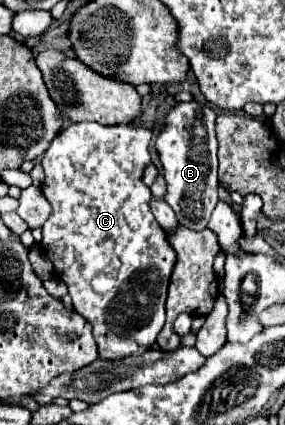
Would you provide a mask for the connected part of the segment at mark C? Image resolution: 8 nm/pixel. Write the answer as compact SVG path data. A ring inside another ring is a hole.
M72 123L68 129L64 129L50 145L50 149L44 153L42 157L42 167L46 173L46 179L42 183L42 193L44 197L50 201L52 205L52 215L50 219L44 223L42 227L42 241L40 241L40 249L44 251L44 255L54 263L54 271L56 275L66 283L68 293L72 297L72 305L74 309L86 317L92 323L94 329L94 339L98 345L98 353L100 359L124 359L130 355L142 355L144 351L148 351L154 343L156 337L160 333L160 329L164 327L166 321L166 311L164 311L164 303L166 303L166 287L170 283L170 271L174 267L174 249L170 247L166 233L162 231L162 227L158 225L158 221L154 219L152 211L150 211L150 189L142 183L142 173L146 169L146 165L150 165L150 153L148 153L148 143L152 139L152 133L136 123L126 123L126 125L98 125L98 123Z

